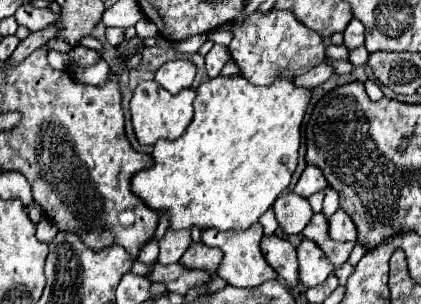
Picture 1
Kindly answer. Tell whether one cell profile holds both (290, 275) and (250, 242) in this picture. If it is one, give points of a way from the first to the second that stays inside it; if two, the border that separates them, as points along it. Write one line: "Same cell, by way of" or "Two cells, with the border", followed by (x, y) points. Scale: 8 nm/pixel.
Two cells, with the border (265, 235), (261, 243), (261, 249), (264, 258), (266, 259), (266, 262), (268, 262), (268, 264), (278, 273), (279, 279)

